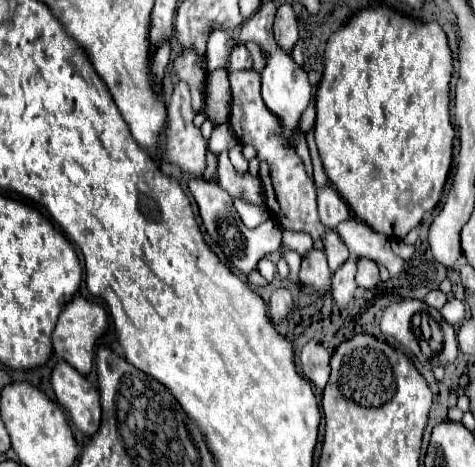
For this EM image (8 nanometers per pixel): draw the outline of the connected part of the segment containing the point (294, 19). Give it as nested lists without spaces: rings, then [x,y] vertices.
[[[282,3],[278,7],[276,21],[274,21],[274,39],[286,51],[292,51],[294,43],[300,39],[298,15],[294,13],[294,7],[290,3]]]

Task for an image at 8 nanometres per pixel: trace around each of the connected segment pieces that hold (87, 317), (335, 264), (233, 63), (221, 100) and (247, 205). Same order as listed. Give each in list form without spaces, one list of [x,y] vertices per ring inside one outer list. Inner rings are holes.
[[[74,295],[72,301],[62,309],[60,319],[56,323],[56,329],[52,333],[52,345],[54,345],[54,355],[58,359],[68,361],[76,371],[80,371],[82,375],[88,375],[92,365],[94,365],[94,347],[96,347],[96,339],[104,333],[106,329],[106,311],[102,309],[102,305],[92,303],[88,299],[84,299],[82,295]]]
[[[334,229],[326,231],[324,235],[324,253],[328,257],[328,265],[332,267],[332,271],[336,271],[348,259],[348,251],[342,239],[338,239],[338,233]]]
[[[240,43],[238,49],[232,53],[232,59],[230,59],[230,73],[244,71],[244,69],[250,69],[250,67],[252,67],[252,57],[250,57],[248,49]]]
[[[218,69],[210,73],[208,79],[208,89],[210,89],[210,113],[208,119],[214,119],[216,123],[226,123],[228,113],[230,113],[230,87],[226,83],[226,71]]]
[[[234,197],[234,207],[236,207],[238,215],[242,217],[242,221],[246,223],[247,227],[255,228],[270,219],[270,211],[264,203],[256,205],[256,203],[244,201],[240,197]]]

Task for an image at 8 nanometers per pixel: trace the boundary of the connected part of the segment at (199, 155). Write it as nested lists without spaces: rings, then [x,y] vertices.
[[[176,83],[174,93],[168,101],[168,127],[166,127],[166,147],[164,147],[164,157],[174,163],[184,175],[190,179],[202,179],[206,171],[206,153],[208,153],[208,141],[200,133],[200,129],[194,127],[194,109],[192,109],[192,99],[190,99],[190,85],[188,83]]]

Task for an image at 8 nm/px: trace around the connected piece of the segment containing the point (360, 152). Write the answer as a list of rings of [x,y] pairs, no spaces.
[[[382,5],[352,15],[326,43],[314,125],[320,159],[330,183],[354,215],[382,235],[406,237],[442,197],[452,167],[452,143],[456,137],[448,109],[450,75],[452,53],[444,31],[438,25],[426,27],[416,23]]]

